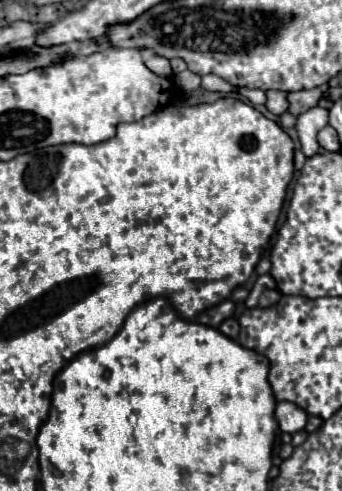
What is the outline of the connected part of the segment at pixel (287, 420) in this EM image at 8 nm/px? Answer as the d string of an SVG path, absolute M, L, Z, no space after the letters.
M287 401L277 403L275 417L279 421L281 431L285 431L285 433L301 431L305 427L305 421L307 421L307 413L303 409L295 407L295 403L287 403Z

